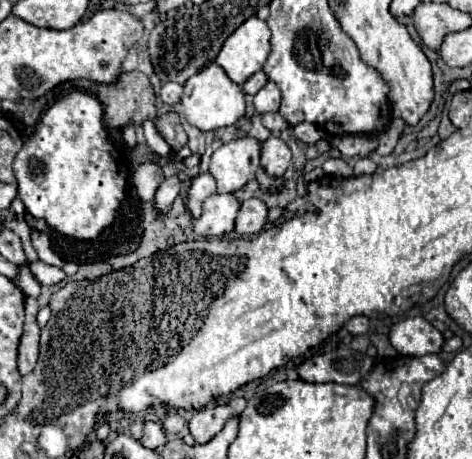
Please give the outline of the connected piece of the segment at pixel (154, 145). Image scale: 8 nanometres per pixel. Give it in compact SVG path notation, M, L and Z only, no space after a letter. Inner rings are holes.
M147 120L147 122L143 124L143 130L145 130L145 142L147 142L147 146L149 146L155 154L167 158L167 156L171 154L171 148L169 148L169 144L167 144L159 134L157 134L153 122Z

